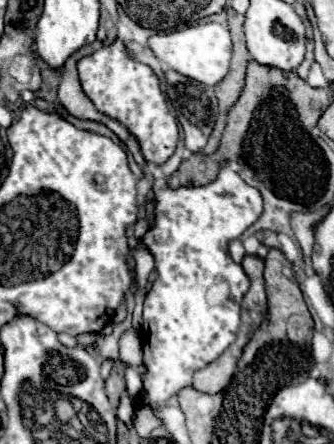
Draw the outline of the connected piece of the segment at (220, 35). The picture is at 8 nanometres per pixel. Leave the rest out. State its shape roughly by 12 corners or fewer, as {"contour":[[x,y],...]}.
{"contour":[[227,19],[155,34],[149,48],[171,70],[205,86],[231,60]]}

